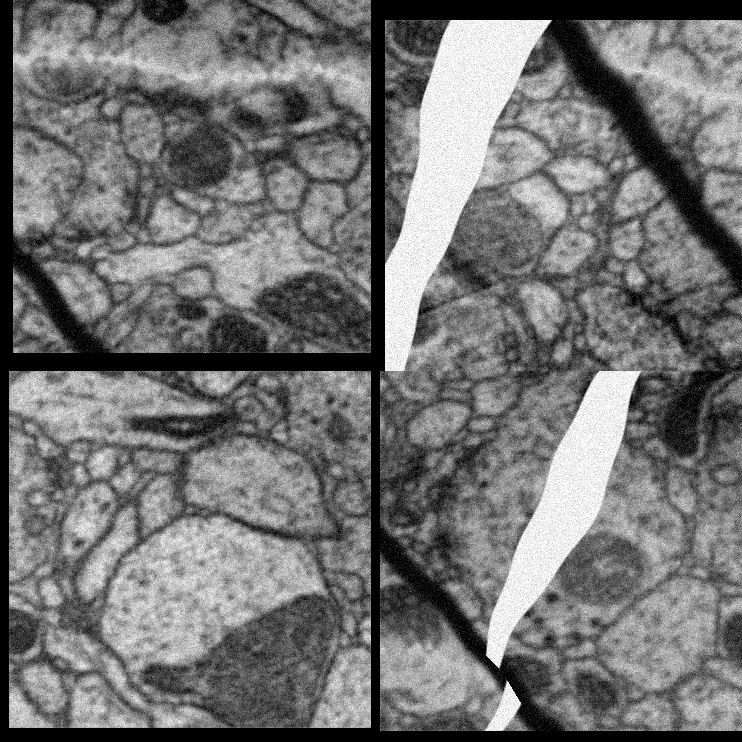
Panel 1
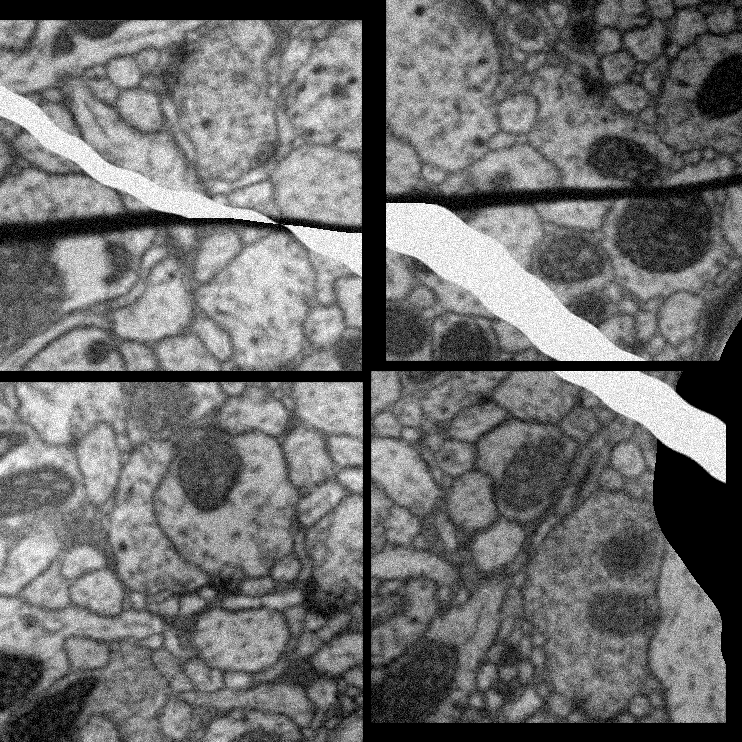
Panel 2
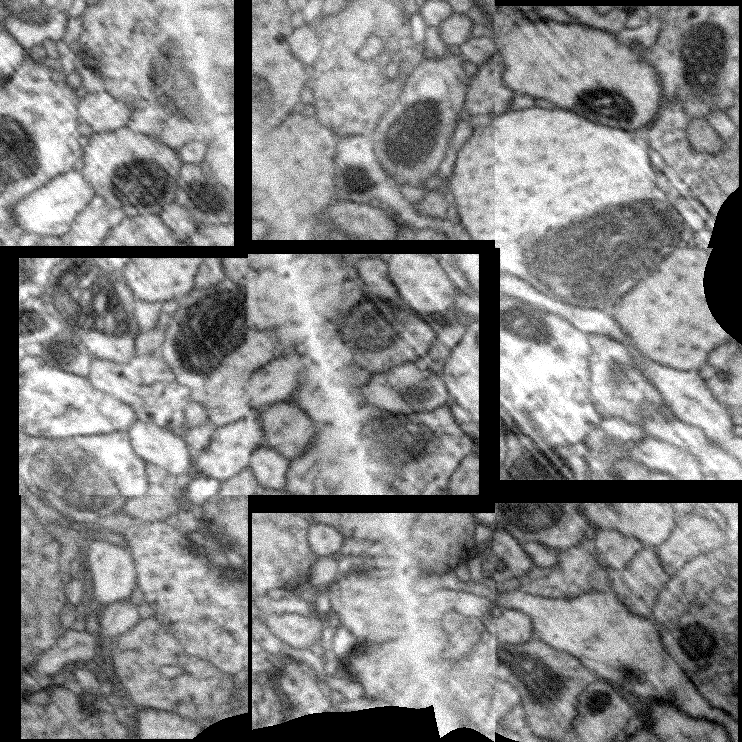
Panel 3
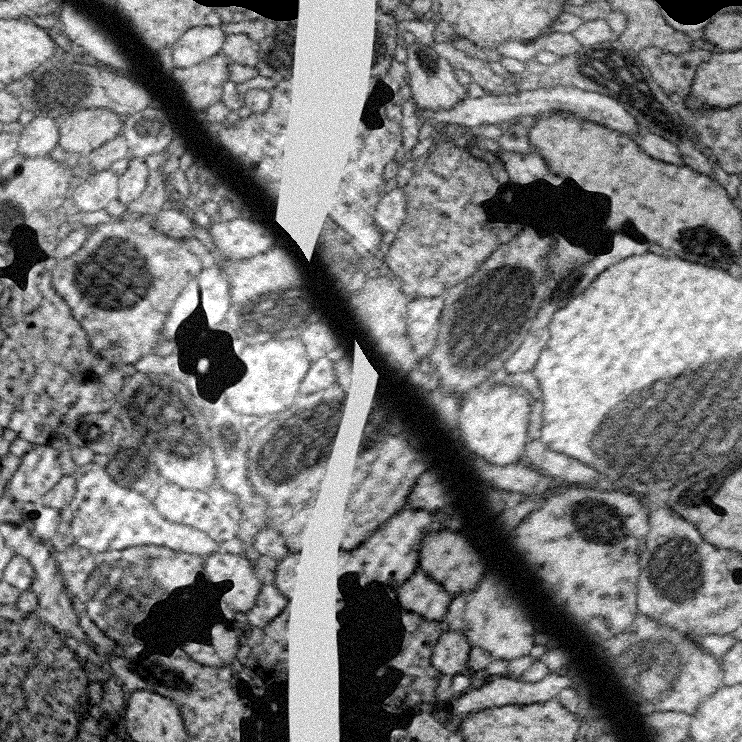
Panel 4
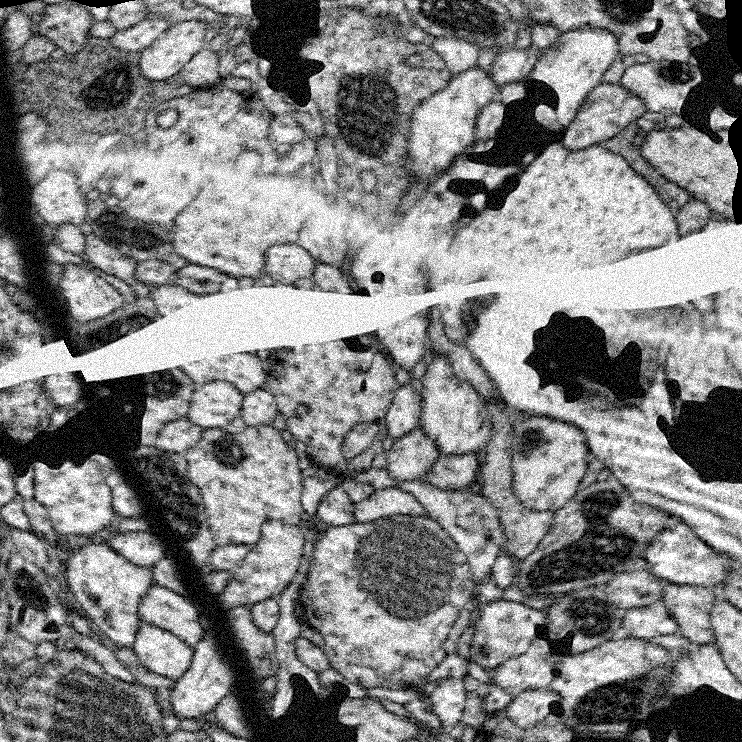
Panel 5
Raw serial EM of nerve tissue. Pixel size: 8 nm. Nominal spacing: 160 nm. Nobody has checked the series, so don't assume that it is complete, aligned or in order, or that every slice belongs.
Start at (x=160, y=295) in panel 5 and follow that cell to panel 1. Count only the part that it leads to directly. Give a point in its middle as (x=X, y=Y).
(x=655, y=712)

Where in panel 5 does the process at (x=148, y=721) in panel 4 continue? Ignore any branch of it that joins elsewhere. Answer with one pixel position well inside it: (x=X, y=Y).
(x=159, y=652)

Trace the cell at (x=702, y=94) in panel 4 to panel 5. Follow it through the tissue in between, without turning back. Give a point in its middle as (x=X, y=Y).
(x=389, y=275)

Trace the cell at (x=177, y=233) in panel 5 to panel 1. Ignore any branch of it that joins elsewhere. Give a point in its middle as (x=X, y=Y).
(x=668, y=632)

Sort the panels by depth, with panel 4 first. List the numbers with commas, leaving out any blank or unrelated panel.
4, 3, 1, 2, 5

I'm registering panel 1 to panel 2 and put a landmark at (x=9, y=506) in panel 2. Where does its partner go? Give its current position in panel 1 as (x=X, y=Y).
(x=247, y=127)

